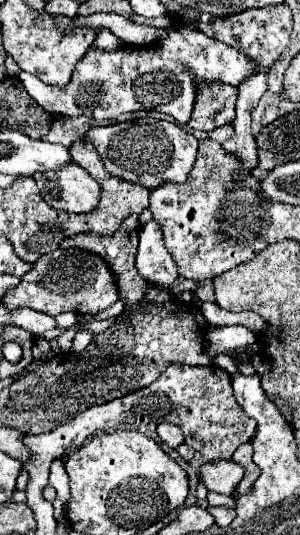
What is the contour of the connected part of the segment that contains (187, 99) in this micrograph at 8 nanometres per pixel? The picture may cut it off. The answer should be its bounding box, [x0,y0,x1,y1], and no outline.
[18,27,254,125]

